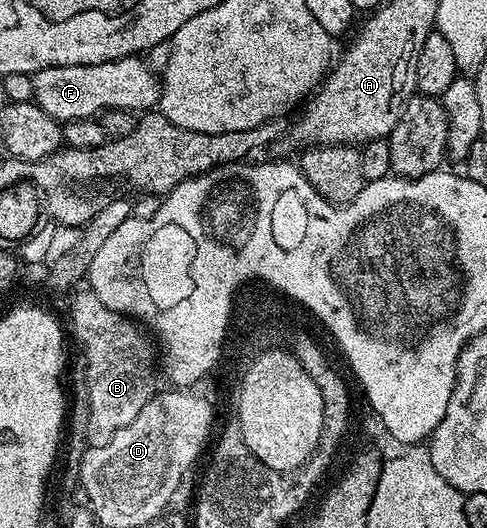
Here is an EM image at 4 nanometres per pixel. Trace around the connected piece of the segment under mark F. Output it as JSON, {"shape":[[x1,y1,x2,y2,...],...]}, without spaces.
{"shape":[[129,56,99,65,49,66,31,76,32,100,61,123,94,118,103,111,115,108,150,110,160,102,161,84,158,74,154,74,142,61,138,56]]}

